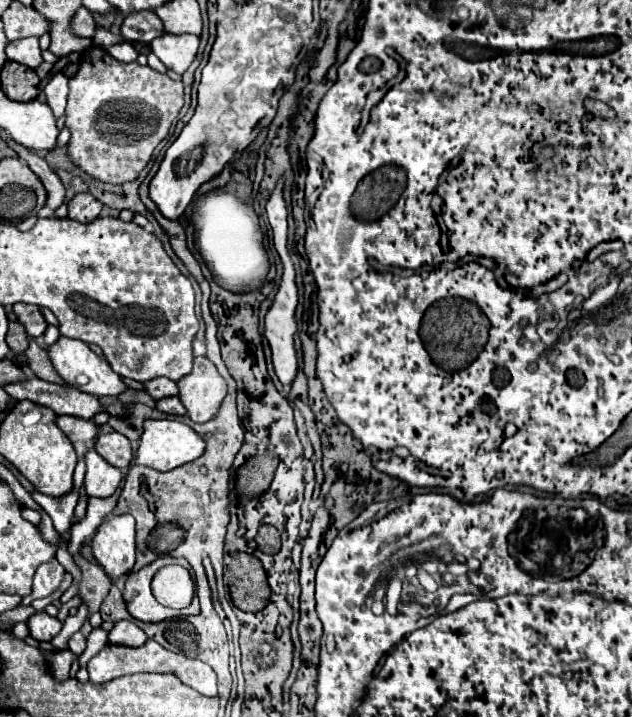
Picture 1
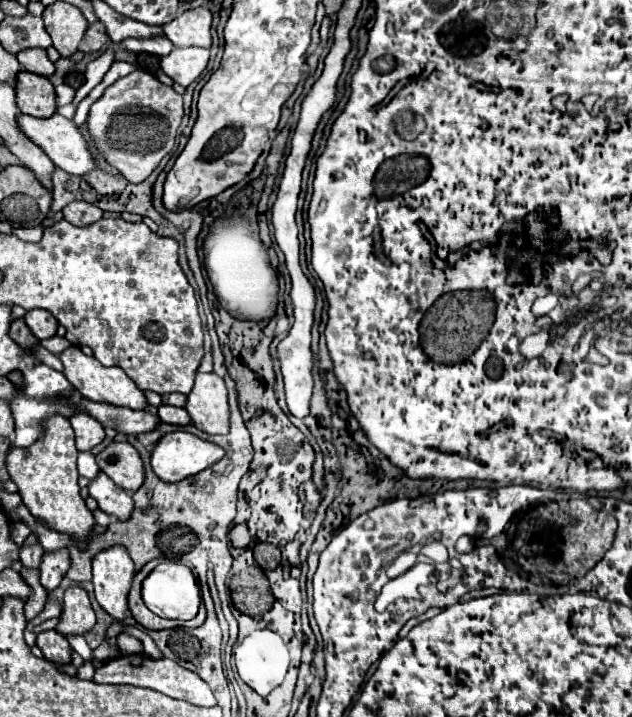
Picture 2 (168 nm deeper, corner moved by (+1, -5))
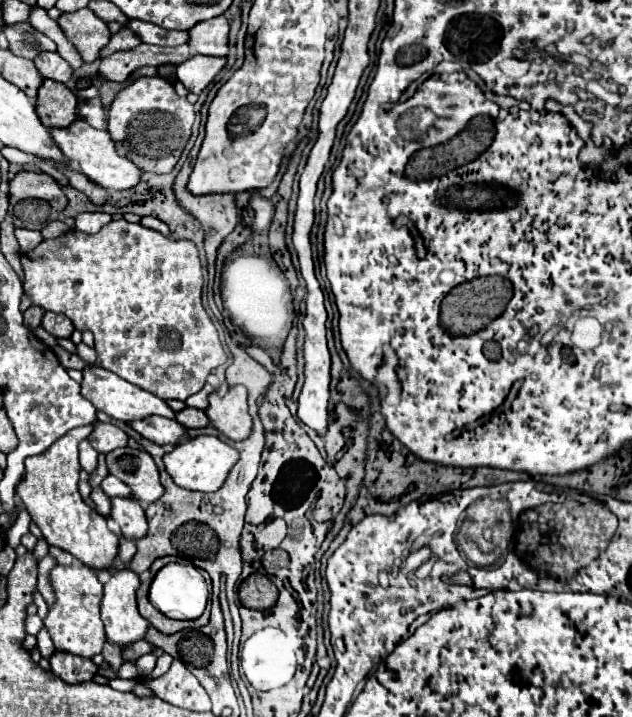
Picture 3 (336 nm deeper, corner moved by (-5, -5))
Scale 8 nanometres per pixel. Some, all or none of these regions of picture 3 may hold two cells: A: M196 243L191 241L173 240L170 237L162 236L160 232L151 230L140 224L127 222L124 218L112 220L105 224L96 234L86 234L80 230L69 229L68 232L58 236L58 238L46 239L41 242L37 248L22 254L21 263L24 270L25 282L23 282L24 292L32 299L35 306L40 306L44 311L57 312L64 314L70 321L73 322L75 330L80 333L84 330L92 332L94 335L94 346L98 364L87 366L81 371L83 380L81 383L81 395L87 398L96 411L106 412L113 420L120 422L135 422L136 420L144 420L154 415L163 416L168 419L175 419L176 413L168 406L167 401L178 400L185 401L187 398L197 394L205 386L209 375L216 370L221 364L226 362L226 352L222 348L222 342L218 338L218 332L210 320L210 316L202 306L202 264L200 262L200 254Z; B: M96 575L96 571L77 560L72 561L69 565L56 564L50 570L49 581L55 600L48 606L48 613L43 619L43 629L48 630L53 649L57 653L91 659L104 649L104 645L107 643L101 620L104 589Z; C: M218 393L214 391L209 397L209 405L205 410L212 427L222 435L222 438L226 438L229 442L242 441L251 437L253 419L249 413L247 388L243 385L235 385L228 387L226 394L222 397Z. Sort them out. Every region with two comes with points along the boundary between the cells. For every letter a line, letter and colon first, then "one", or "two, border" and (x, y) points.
A: two, border (97, 364), (132, 383), (166, 401)
B: one
C: one

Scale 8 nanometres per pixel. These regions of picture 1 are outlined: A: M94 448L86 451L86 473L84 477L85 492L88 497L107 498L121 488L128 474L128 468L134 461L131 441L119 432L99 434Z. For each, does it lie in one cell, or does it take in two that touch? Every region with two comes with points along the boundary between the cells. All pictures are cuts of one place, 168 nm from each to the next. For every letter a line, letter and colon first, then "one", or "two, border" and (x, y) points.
A: two, border (94, 448), (110, 464), (126, 469)

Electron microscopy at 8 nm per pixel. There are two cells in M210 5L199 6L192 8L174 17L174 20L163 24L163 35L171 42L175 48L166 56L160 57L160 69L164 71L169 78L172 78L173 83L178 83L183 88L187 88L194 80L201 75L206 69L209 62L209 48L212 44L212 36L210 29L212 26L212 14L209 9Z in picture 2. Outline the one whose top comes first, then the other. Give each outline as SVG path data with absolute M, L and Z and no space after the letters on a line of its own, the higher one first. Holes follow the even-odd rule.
M210 5L192 8L163 24L163 35L177 48L199 47L209 49L212 44Z
M175 47L170 54L160 57L160 69L172 78L173 83L187 88L206 69L210 55L207 48Z

